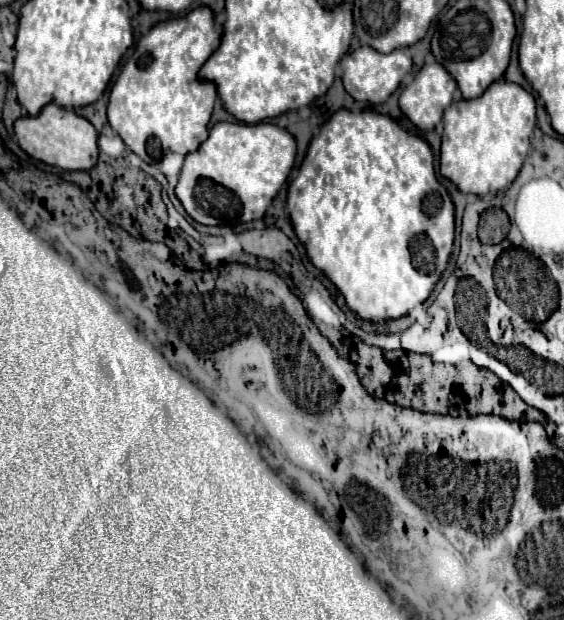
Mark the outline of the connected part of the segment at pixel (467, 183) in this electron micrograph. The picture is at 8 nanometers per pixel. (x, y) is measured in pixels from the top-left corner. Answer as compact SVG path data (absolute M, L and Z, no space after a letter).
M497 80L481 98L453 102L443 114L443 142L439 172L449 178L459 192L485 196L507 190L517 178L531 148L535 128L535 100L519 84Z

